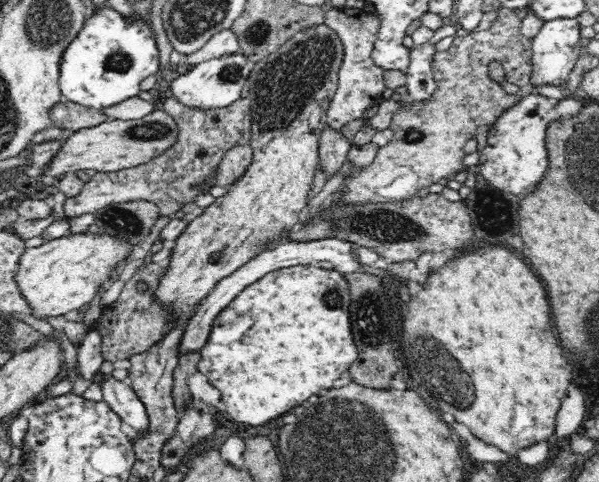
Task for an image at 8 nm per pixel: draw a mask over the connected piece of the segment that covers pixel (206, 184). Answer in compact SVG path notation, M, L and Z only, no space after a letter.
M170 97L163 102L163 110L178 124L177 140L149 162L117 172L91 173L81 192L65 199L63 210L67 217L81 216L85 212L94 214L97 209L111 203L147 200L155 203L161 214L175 218L181 204L194 203L198 193L208 193L208 189L214 186L210 182L223 155L237 144L250 142L250 102L246 98L223 108L197 109L179 103L177 97Z

